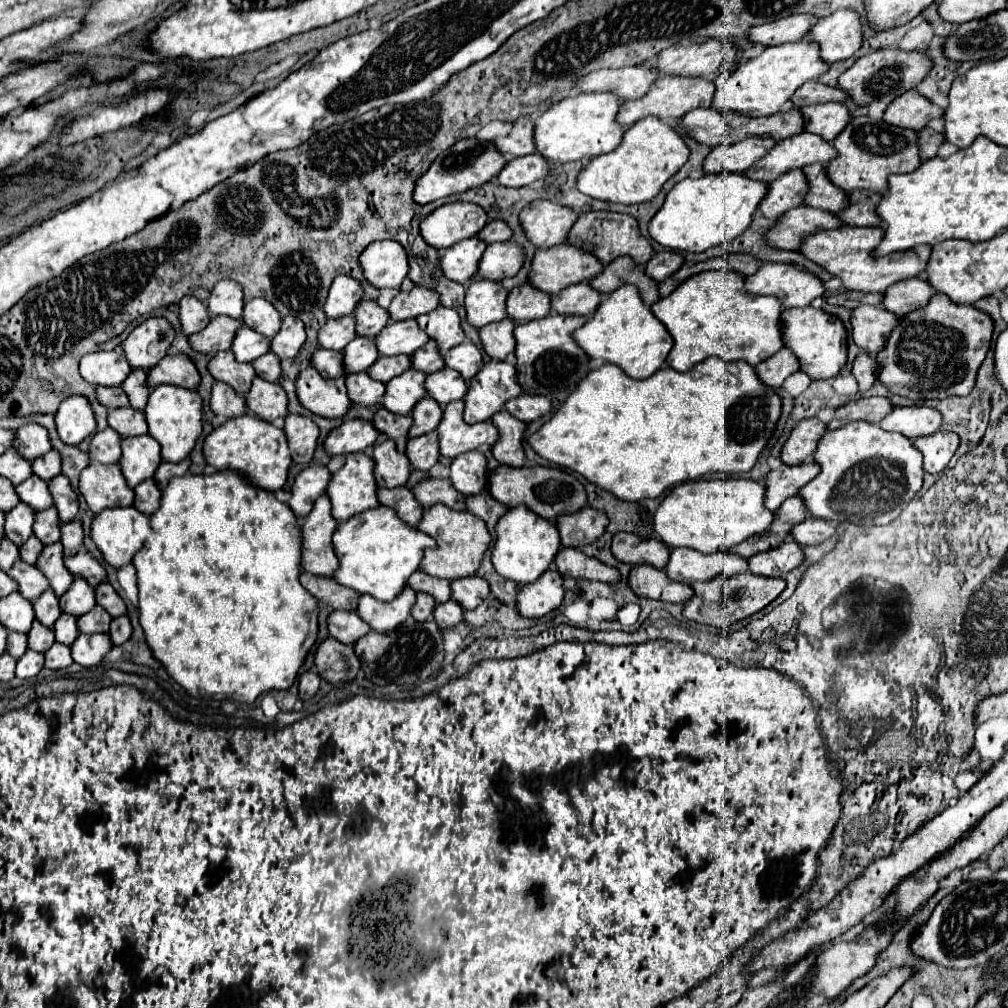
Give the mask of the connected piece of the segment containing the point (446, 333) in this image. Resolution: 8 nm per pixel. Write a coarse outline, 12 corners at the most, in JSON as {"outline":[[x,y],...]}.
{"outline":[[438,306],[416,320],[446,352],[466,340],[462,320]]}

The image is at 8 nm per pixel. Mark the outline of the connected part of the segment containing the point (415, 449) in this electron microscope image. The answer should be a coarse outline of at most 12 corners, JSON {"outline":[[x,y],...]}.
{"outline":[[438,434],[410,438],[406,454],[414,468],[430,470],[440,458]]}

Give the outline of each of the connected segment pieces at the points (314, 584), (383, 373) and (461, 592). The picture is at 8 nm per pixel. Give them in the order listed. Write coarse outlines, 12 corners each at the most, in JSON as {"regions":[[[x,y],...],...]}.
{"regions":[[[300,574],[302,586],[336,610],[358,608],[362,594],[332,576]],[[380,356],[368,374],[390,382],[410,368],[410,356]],[[480,576],[452,582],[452,600],[472,610],[488,598],[490,584]]]}

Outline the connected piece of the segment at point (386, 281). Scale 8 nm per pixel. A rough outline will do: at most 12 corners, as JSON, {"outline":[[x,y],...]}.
{"outline":[[394,240],[368,244],[360,254],[366,280],[398,290],[408,254]]}

